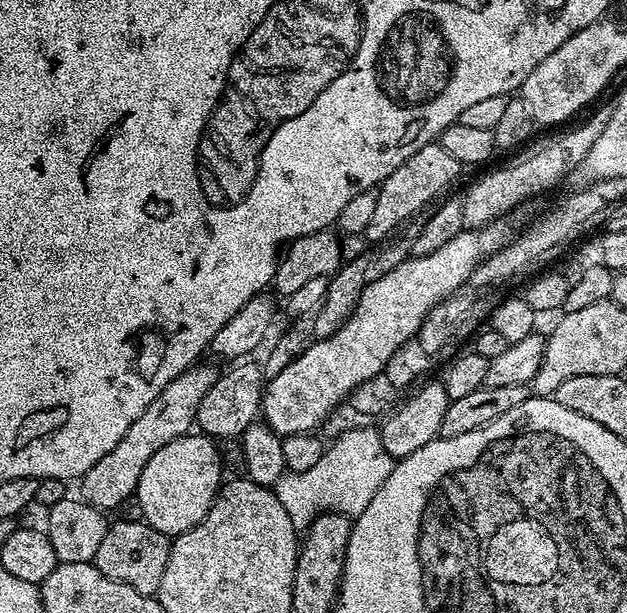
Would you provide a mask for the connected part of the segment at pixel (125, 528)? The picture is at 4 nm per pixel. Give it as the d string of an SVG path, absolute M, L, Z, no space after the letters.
M134 519L108 523L105 539L97 549L93 563L105 578L125 582L125 586L133 586L133 590L146 596L155 596L161 586L161 574L165 574L165 566L169 562L171 540L142 519Z

